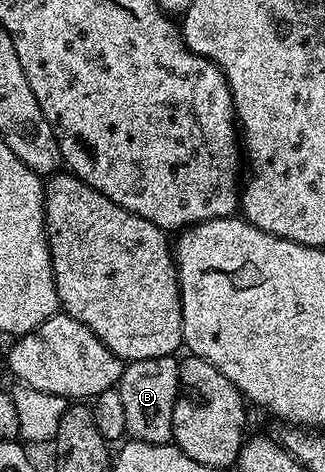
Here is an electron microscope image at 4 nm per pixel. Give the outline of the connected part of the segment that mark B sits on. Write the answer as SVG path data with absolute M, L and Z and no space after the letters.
M172 355L124 364L121 381L115 390L123 397L123 410L127 417L125 429L130 440L138 439L144 443L168 443L172 440L179 388L179 363Z

